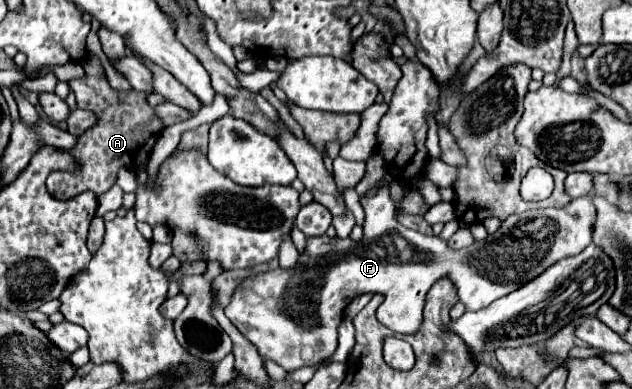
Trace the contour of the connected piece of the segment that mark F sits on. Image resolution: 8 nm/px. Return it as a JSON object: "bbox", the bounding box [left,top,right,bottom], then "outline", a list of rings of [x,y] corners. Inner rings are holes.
{"bbox":[224,187,596,371],"outline":[[[388,187],[380,189],[378,195],[360,199],[366,211],[366,233],[360,241],[352,239],[330,239],[328,235],[306,239],[306,249],[300,253],[296,267],[282,269],[276,267],[272,271],[264,271],[258,275],[246,277],[240,287],[234,289],[228,307],[224,307],[226,317],[236,325],[240,333],[244,333],[260,351],[262,357],[276,361],[286,371],[300,369],[304,365],[314,365],[326,357],[330,357],[338,347],[338,327],[344,319],[344,311],[348,303],[352,303],[358,295],[364,293],[382,293],[385,299],[376,311],[376,317],[384,326],[401,334],[412,335],[420,329],[424,315],[424,301],[428,289],[440,279],[450,277],[458,289],[458,297],[468,311],[478,311],[492,301],[500,299],[532,281],[544,269],[548,269],[558,259],[576,255],[592,243],[592,223],[596,223],[596,207],[592,203],[592,195],[584,195],[572,199],[568,207],[562,209],[532,209],[520,215],[510,215],[496,235],[488,235],[486,241],[472,243],[466,249],[452,251],[446,241],[436,235],[422,235],[418,231],[406,229],[394,217],[392,199]]]}

